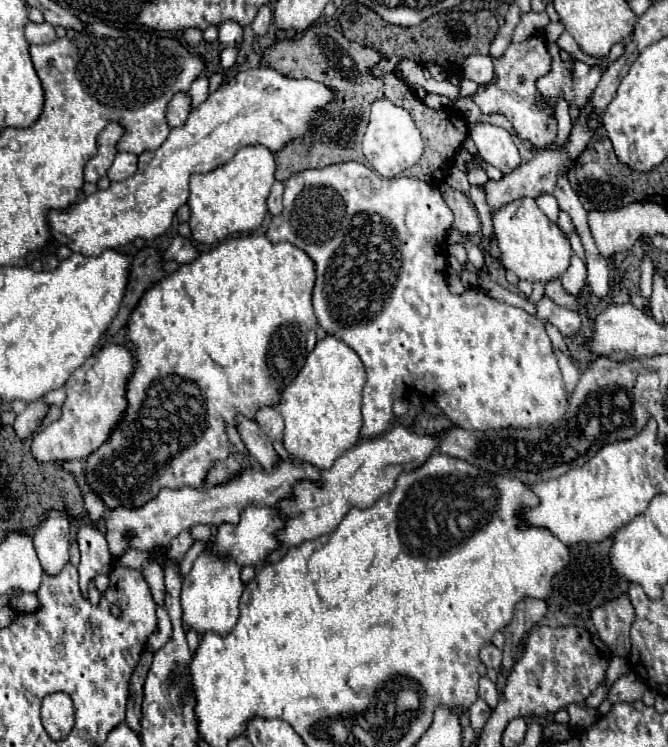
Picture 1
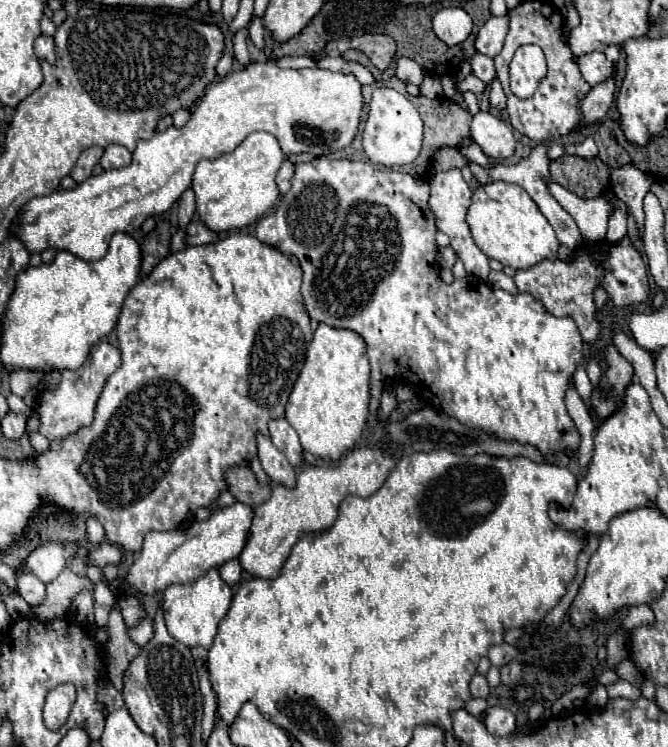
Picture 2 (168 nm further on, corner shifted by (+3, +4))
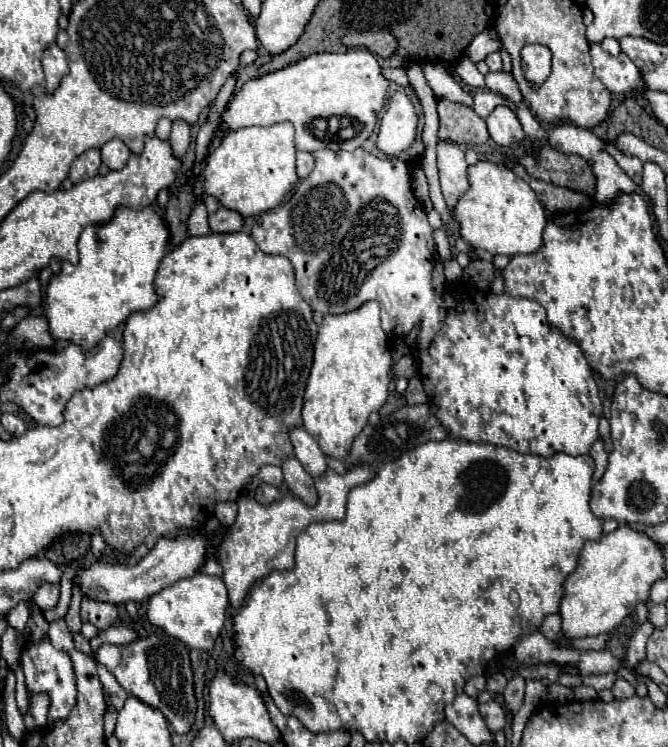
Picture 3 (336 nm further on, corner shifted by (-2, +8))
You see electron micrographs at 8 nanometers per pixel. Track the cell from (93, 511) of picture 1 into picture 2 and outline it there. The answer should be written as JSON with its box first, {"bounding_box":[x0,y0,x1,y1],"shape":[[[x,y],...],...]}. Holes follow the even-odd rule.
{"bounding_box":[87,516,105,546],"shape":[[[91,516],[91,518],[87,520],[87,540],[89,540],[91,544],[95,544],[95,546],[97,546],[97,544],[101,544],[101,542],[105,540],[103,536],[105,536],[103,526],[101,526],[101,524]]]}

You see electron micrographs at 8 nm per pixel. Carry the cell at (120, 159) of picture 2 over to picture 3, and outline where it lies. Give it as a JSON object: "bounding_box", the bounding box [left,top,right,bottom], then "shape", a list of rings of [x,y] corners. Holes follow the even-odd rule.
{"bounding_box":[100,138,132,170],"shape":[[[118,138],[106,142],[106,144],[100,148],[100,152],[102,152],[102,162],[104,162],[110,170],[122,170],[122,168],[128,164],[130,156],[132,156],[130,148],[128,148],[122,140],[118,140]]]}

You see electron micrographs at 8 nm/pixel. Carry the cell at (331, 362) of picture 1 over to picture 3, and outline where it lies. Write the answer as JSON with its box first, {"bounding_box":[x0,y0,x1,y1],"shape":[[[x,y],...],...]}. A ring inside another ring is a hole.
{"bounding_box":[302,302,392,460],"shape":[[[368,302],[354,312],[324,316],[314,344],[314,364],[304,390],[302,422],[326,456],[338,460],[346,458],[354,438],[368,424],[368,416],[384,406],[388,398],[390,366],[392,356],[386,334],[380,328],[378,302]]]}

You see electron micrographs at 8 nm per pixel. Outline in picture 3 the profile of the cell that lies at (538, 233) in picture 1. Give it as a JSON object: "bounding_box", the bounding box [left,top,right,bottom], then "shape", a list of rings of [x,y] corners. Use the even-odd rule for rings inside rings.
{"bounding_box":[456,162,548,258],"shape":[[[478,162],[468,168],[468,178],[470,178],[470,190],[460,198],[456,204],[456,218],[462,226],[462,238],[470,242],[474,248],[482,248],[490,254],[504,254],[508,258],[516,254],[534,254],[542,248],[544,242],[544,228],[548,224],[548,214],[542,208],[540,200],[536,198],[534,190],[518,178],[510,168],[502,164],[492,164],[492,162]]]}

